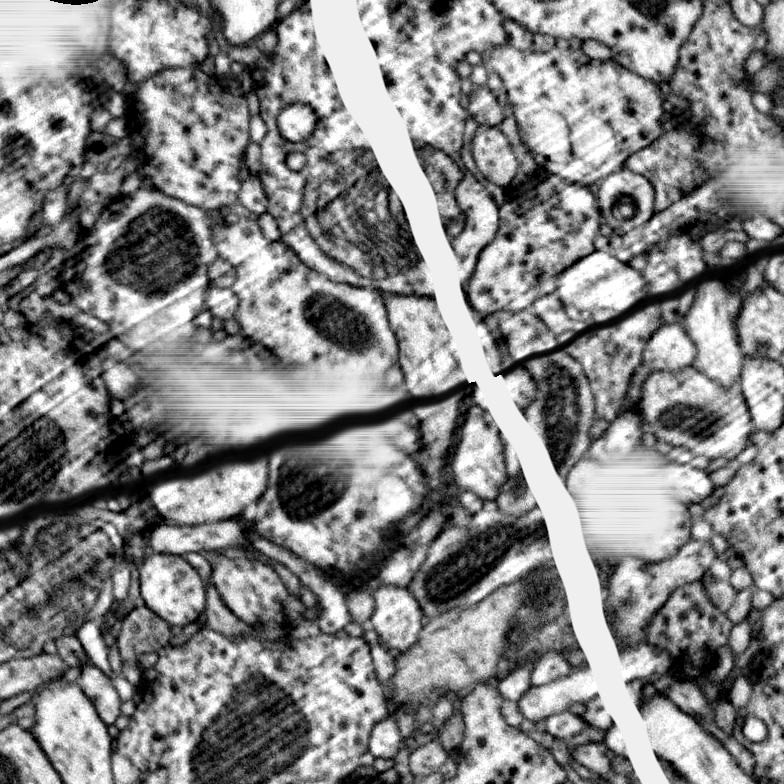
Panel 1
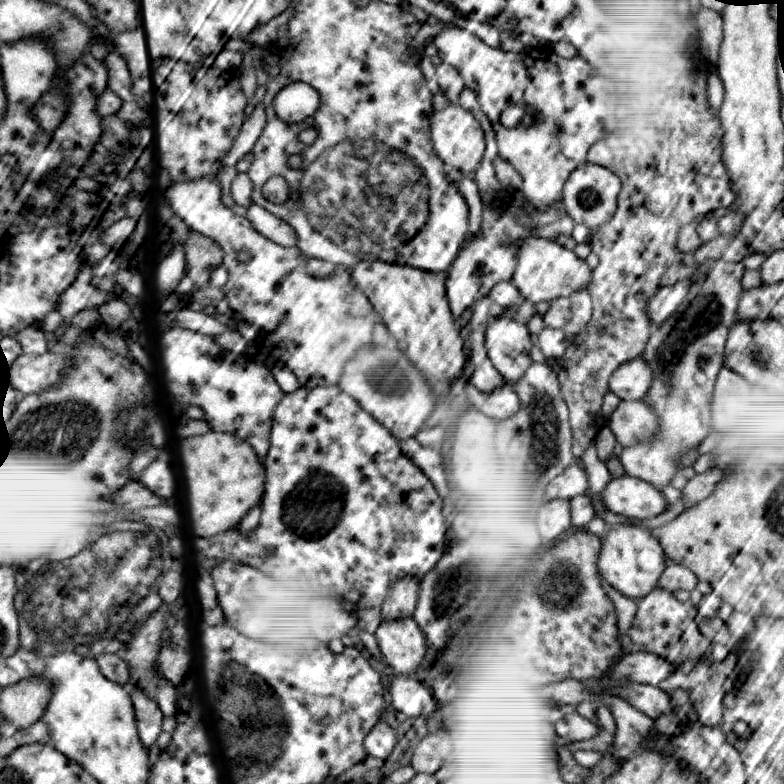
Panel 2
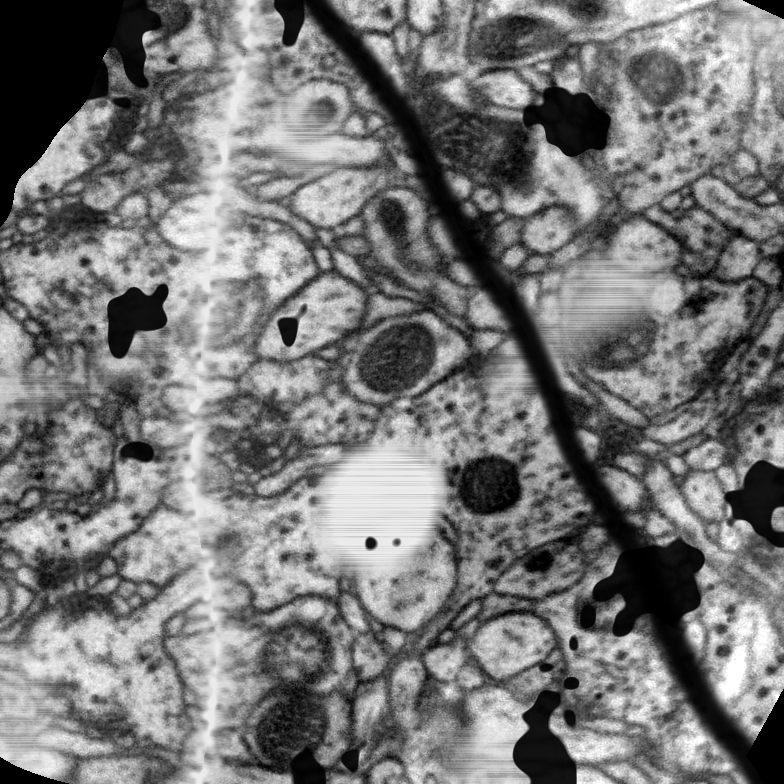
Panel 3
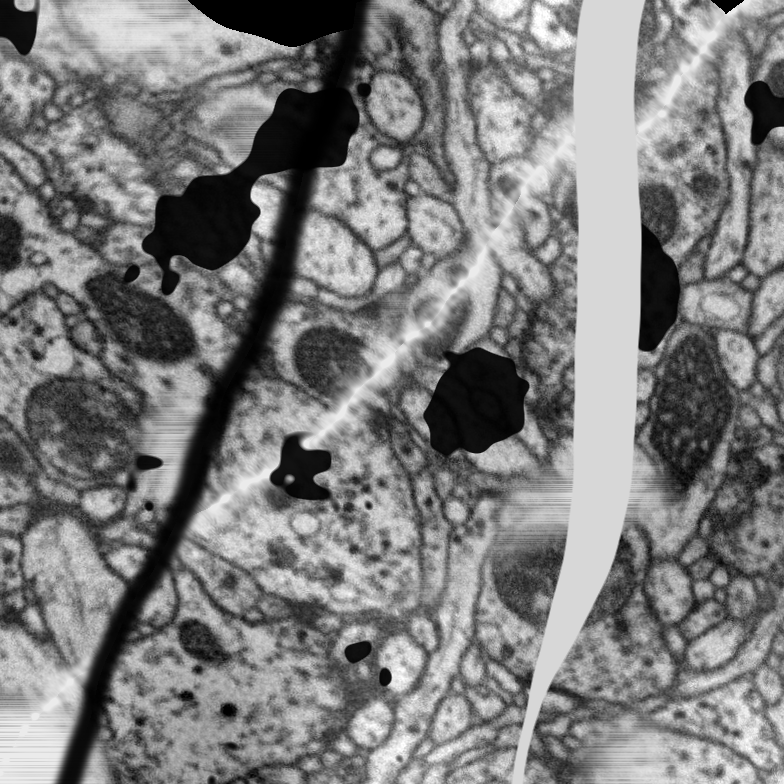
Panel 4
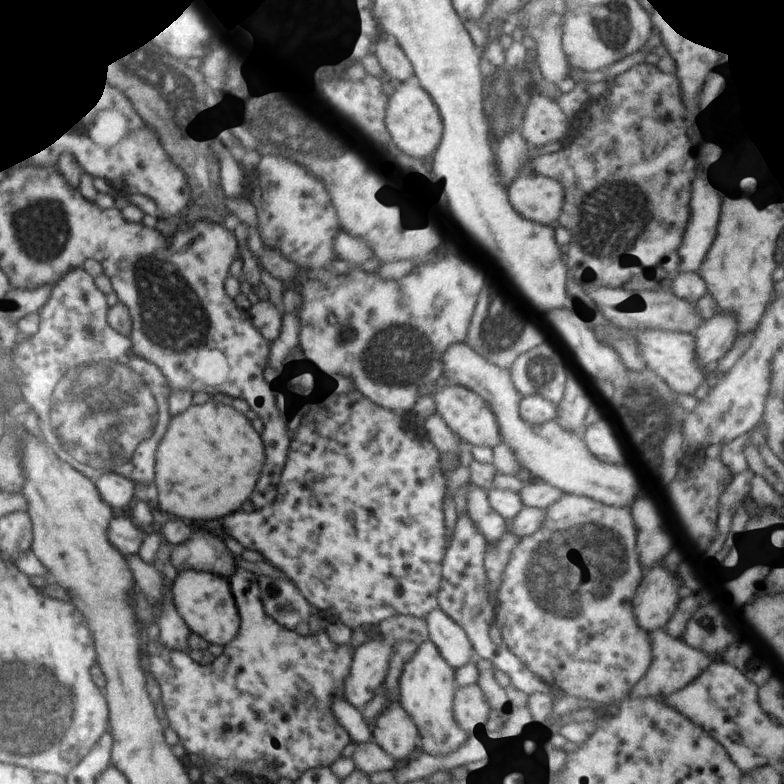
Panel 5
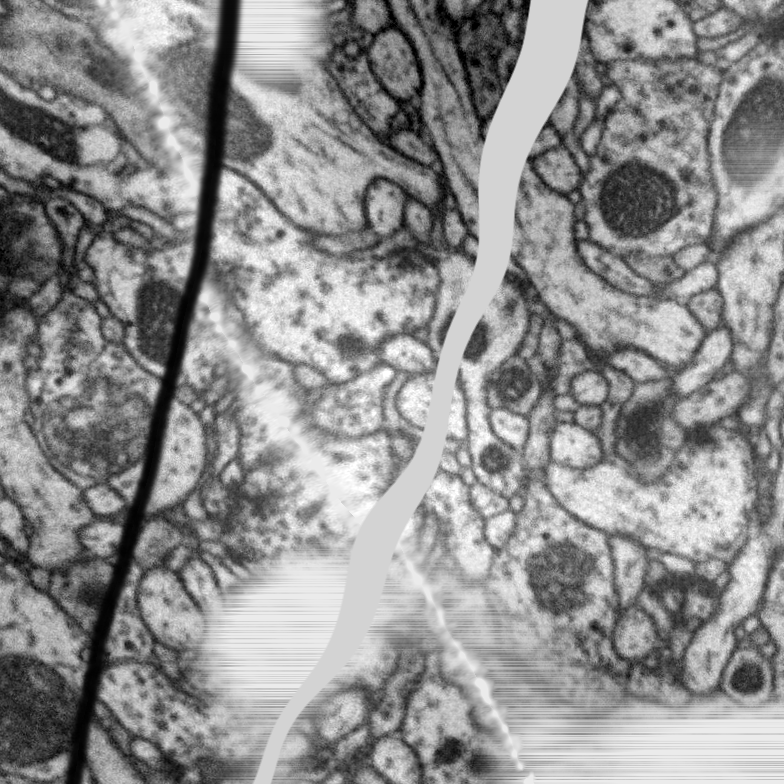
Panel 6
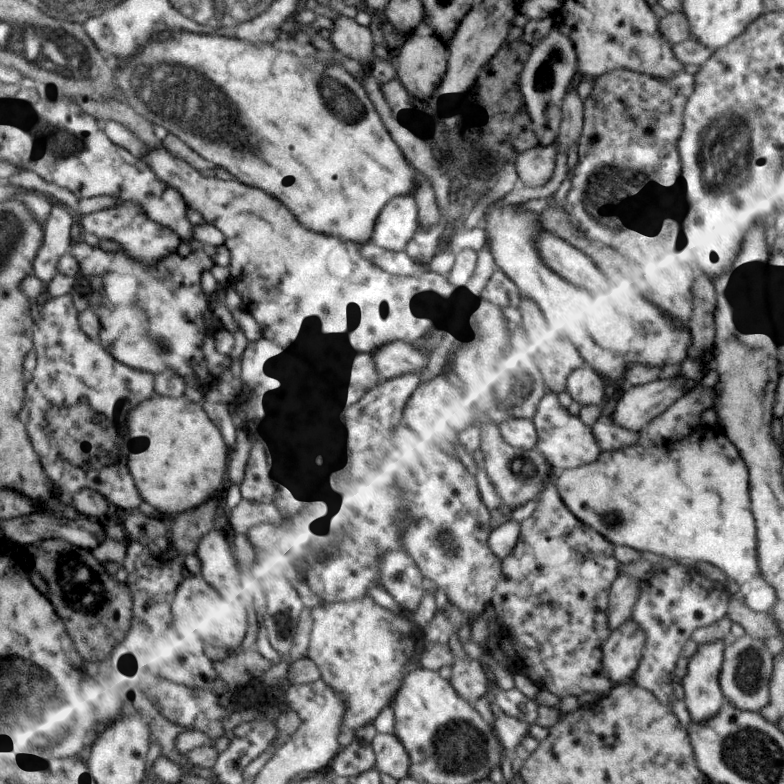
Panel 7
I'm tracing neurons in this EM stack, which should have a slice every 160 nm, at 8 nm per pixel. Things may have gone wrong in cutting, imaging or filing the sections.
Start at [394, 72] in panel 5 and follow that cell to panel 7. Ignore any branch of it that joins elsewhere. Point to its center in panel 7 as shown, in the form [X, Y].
[405, 11]

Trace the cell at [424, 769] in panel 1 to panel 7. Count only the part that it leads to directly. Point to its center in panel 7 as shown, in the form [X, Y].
[468, 678]

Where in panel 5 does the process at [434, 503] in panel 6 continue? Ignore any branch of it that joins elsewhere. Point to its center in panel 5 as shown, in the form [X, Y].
[491, 525]

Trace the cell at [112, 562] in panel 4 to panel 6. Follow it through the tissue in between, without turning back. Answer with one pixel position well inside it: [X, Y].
[102, 538]

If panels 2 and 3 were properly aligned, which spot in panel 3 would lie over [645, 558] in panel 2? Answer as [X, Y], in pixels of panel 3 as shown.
[631, 230]

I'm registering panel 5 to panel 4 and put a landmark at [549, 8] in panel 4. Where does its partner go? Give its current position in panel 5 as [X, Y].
[587, 23]

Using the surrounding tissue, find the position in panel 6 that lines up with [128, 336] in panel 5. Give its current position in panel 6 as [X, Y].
[127, 350]

